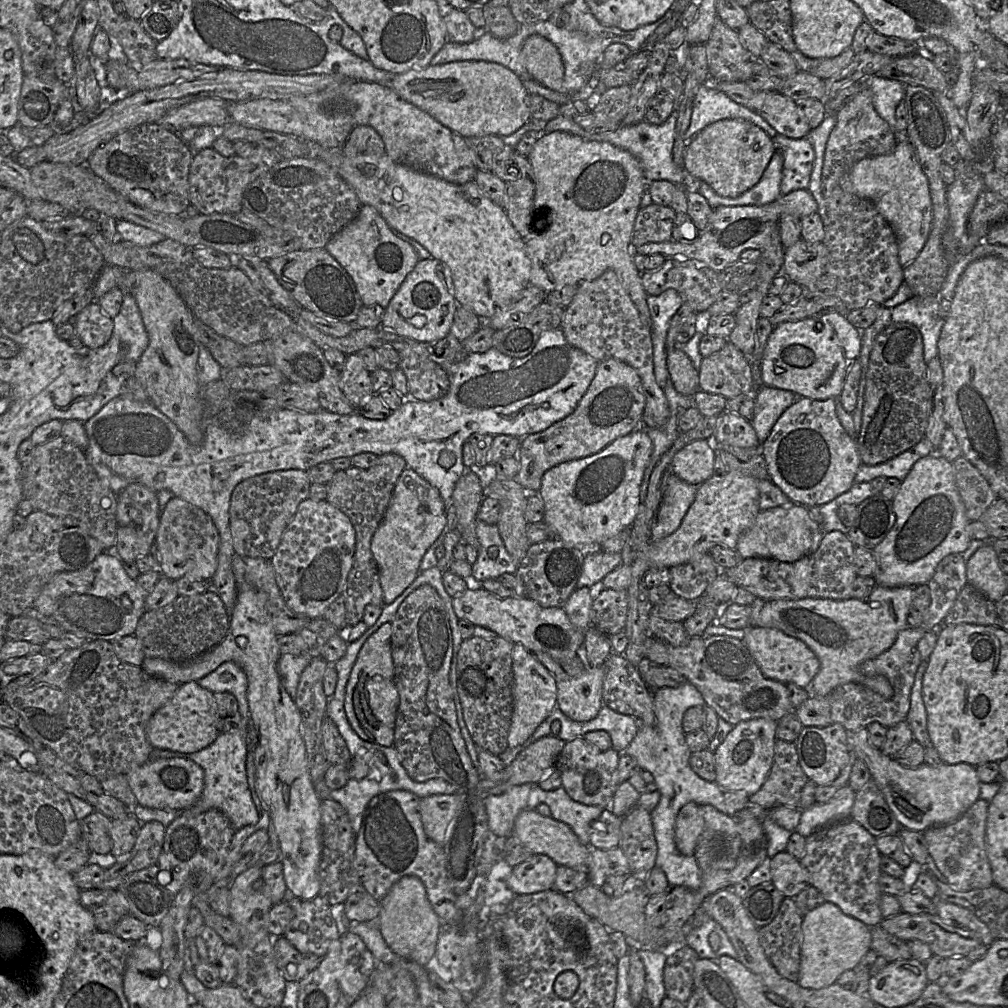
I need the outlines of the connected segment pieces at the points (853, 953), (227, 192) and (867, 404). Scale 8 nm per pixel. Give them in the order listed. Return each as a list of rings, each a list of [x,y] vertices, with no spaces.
[[[827,901],[805,914],[801,924],[801,959],[797,983],[806,989],[822,989],[835,984],[843,972],[854,970],[871,949],[871,929]]]
[[[255,144],[247,157],[237,154],[224,157],[213,147],[194,152],[188,175],[190,204],[202,215],[213,213],[236,215],[243,207],[242,197],[246,187],[280,160],[269,149],[259,144]]]
[[[891,322],[876,336],[870,353],[862,424],[856,437],[861,463],[870,466],[881,464],[915,446],[925,437],[930,413],[931,389],[921,333],[913,324]]]

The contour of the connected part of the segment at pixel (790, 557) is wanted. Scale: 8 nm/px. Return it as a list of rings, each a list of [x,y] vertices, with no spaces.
[[[790,503],[788,506],[760,511],[754,524],[738,539],[737,552],[743,559],[767,558],[787,563],[814,553],[819,548],[824,533],[821,526],[811,519],[807,508]]]

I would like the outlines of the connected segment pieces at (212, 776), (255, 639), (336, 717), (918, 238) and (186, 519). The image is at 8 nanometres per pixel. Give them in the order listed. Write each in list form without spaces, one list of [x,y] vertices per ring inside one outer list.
[[[247,729],[220,733],[208,747],[193,753],[154,749],[150,760],[182,758],[198,764],[204,771],[204,786],[199,800],[191,807],[192,811],[206,812],[210,809],[221,811],[228,817],[235,831],[248,825],[257,825],[259,813],[253,802],[246,773]]]
[[[240,583],[230,628],[221,643],[189,662],[176,663],[145,657],[141,667],[151,676],[177,685],[198,681],[227,661],[235,662],[245,672],[250,717],[257,731],[256,790],[268,809],[279,841],[280,862],[288,894],[309,900],[319,896],[320,890],[321,799],[308,770],[301,714],[277,672],[277,662],[281,657],[277,640],[271,617],[265,609],[265,596],[259,595],[249,584]]]
[[[436,566],[419,572],[416,579],[400,596],[398,596],[392,603],[383,606],[382,613],[378,618],[377,622],[372,627],[368,628],[366,632],[358,640],[349,643],[345,655],[335,664],[333,664],[333,667],[335,668],[338,675],[338,681],[336,684],[334,694],[328,700],[326,716],[336,724],[341,736],[347,744],[347,747],[350,751],[351,759],[364,758],[369,766],[369,772],[363,779],[350,778],[344,787],[332,790],[329,795],[329,799],[332,799],[340,803],[344,807],[350,819],[353,832],[355,834],[358,834],[360,830],[363,815],[368,803],[371,801],[373,797],[375,797],[378,794],[393,790],[406,790],[414,793],[422,799],[424,797],[428,797],[431,795],[449,795],[455,793],[454,786],[441,778],[433,778],[425,782],[414,781],[408,775],[406,769],[402,765],[401,756],[399,755],[395,746],[385,747],[361,739],[351,727],[344,708],[347,683],[349,681],[349,677],[353,669],[353,666],[357,660],[358,654],[362,649],[364,643],[383,624],[387,622],[392,622],[401,603],[407,598],[408,595],[410,595],[418,587],[424,584],[432,586],[437,591],[438,595],[441,597],[443,602],[446,601],[446,599],[452,599],[452,597],[449,596],[449,594],[444,588],[443,571],[441,569],[439,569]]]
[[[899,140],[888,154],[863,158],[853,165],[842,180],[842,188],[870,200],[892,227],[898,243],[899,263],[904,268],[915,260],[924,247],[932,223],[929,184],[912,144]]]
[[[178,497],[172,498],[160,514],[160,523],[156,534],[155,545],[160,553],[159,570],[163,576],[172,580],[188,578],[190,581],[209,581],[216,572],[219,533],[212,518],[200,507]]]

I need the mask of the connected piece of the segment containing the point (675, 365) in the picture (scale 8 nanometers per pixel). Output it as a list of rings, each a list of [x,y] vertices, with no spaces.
[[[680,348],[667,351],[667,369],[669,378],[678,393],[694,396],[699,390],[699,372]]]

